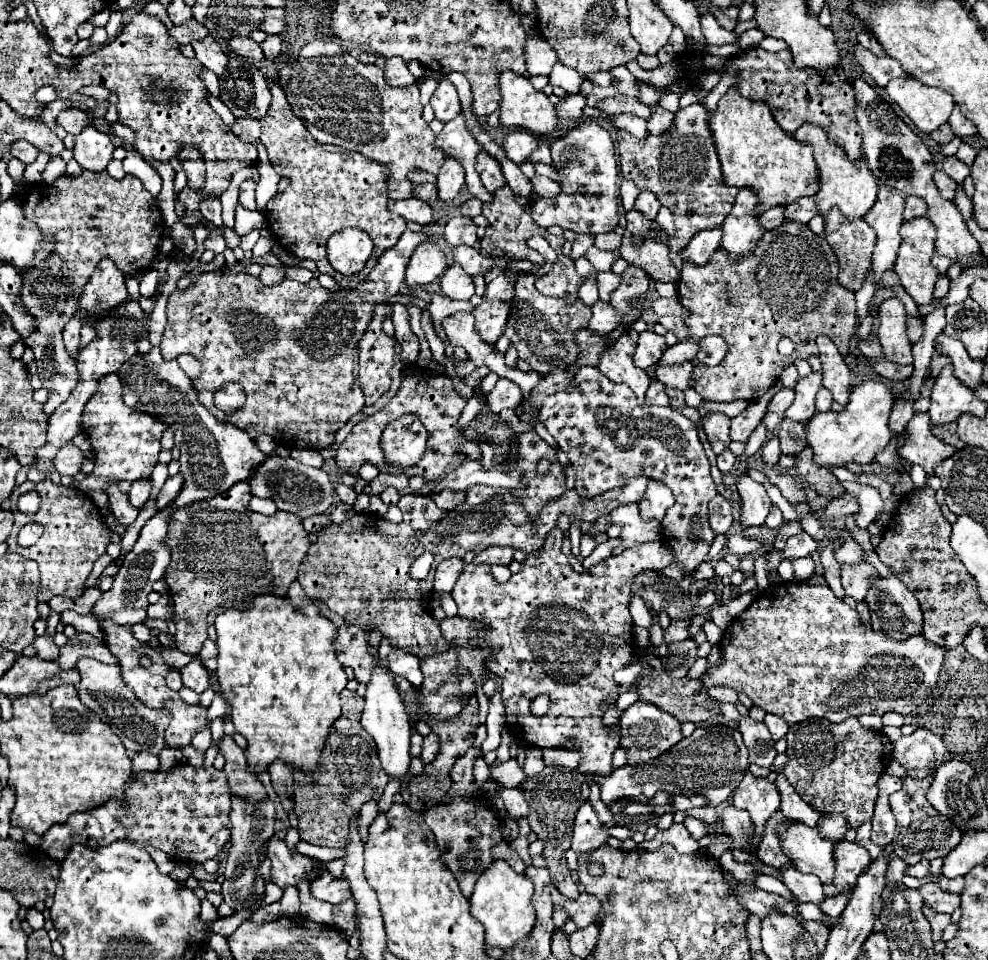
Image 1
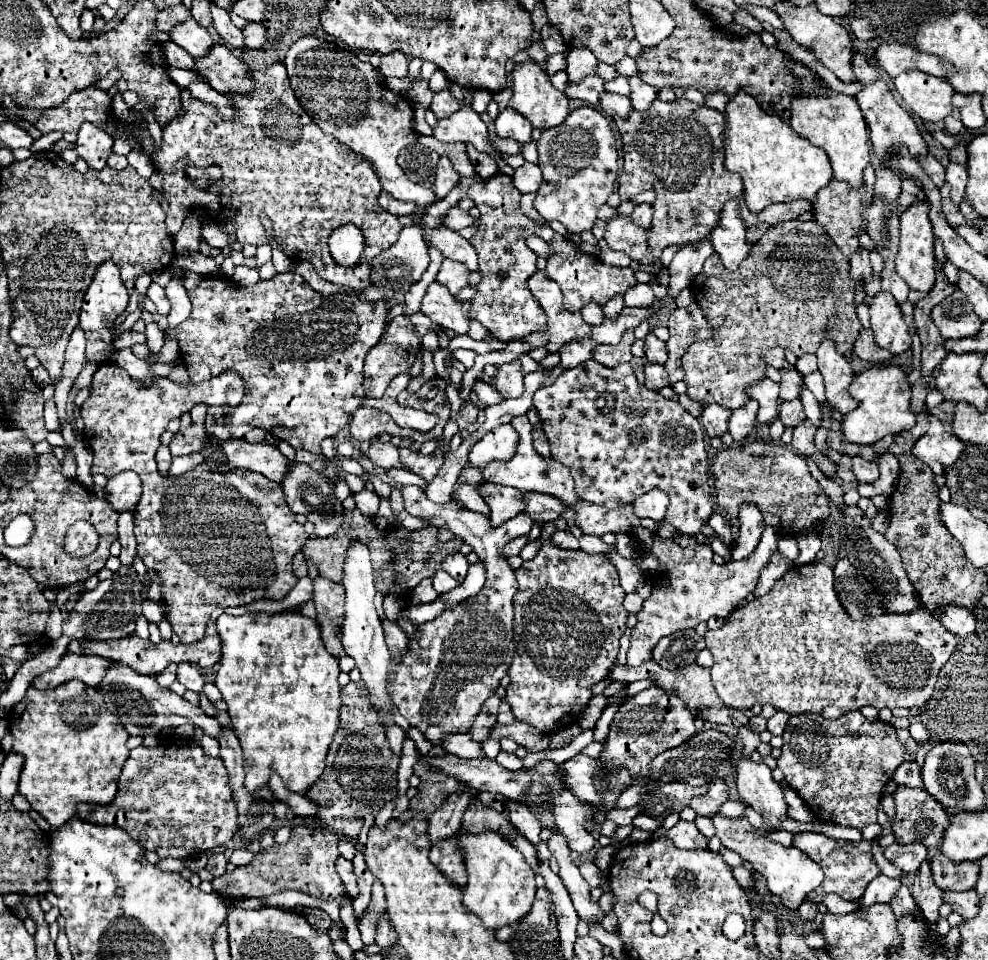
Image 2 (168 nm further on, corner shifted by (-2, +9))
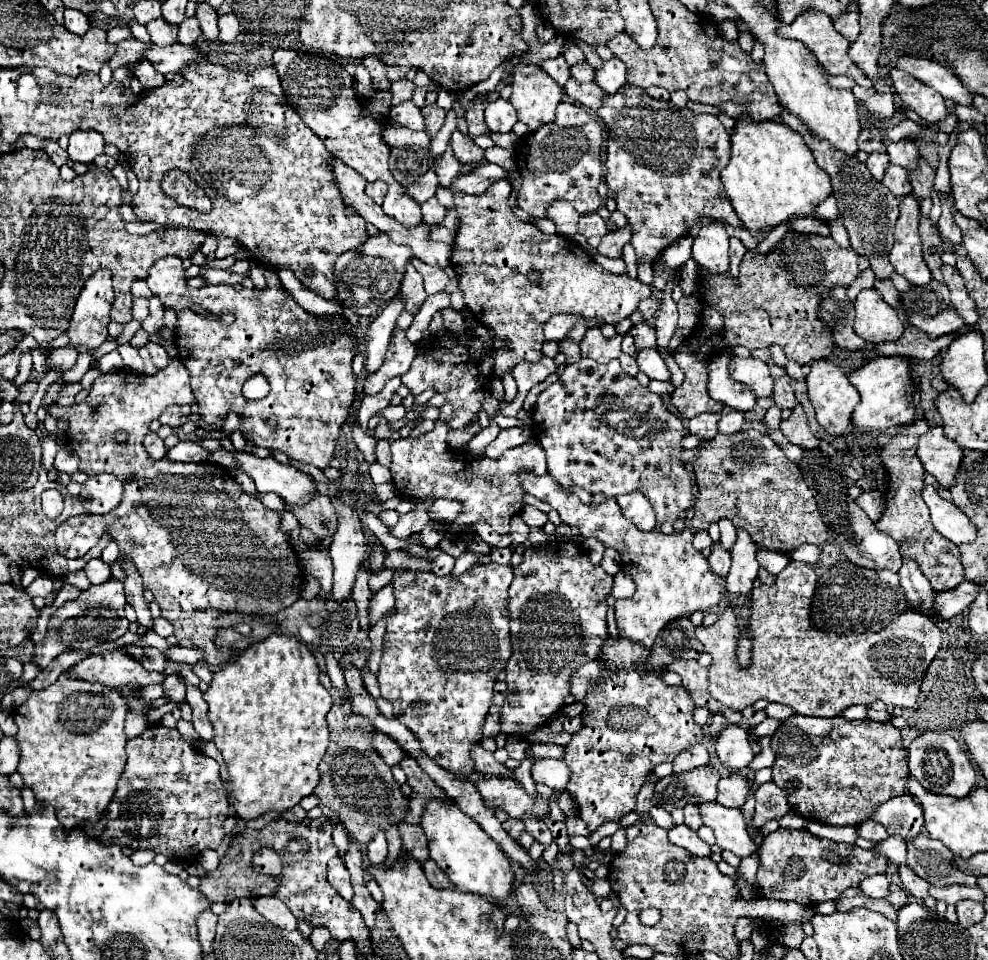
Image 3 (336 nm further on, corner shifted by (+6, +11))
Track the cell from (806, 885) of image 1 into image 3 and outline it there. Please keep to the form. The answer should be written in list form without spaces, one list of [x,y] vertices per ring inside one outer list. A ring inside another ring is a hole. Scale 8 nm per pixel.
[[[713,801],[713,803],[701,803],[699,811],[701,811],[703,825],[715,831],[717,845],[721,849],[729,849],[741,859],[759,849],[759,845],[751,841],[739,809],[729,809]]]

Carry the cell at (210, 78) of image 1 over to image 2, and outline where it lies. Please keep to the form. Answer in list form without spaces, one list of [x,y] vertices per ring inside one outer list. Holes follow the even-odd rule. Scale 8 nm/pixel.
[[[163,43],[165,45],[165,57],[167,57],[167,63],[171,67],[179,67],[179,69],[193,69],[197,59],[195,57],[189,57],[189,53],[185,53],[185,49],[173,45],[173,43]]]

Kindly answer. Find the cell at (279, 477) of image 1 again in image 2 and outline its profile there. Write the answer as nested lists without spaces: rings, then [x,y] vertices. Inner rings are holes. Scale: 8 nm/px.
[[[291,461],[289,471],[287,471],[285,479],[281,481],[281,487],[283,487],[283,493],[285,493],[289,509],[293,513],[307,515],[307,521],[311,521],[313,525],[317,525],[317,533],[315,535],[329,537],[329,535],[333,535],[339,529],[339,525],[343,521],[343,511],[345,509],[337,501],[337,497],[333,495],[333,489],[331,489],[329,481],[325,481],[323,473],[313,471],[307,463],[295,463],[295,461]]]

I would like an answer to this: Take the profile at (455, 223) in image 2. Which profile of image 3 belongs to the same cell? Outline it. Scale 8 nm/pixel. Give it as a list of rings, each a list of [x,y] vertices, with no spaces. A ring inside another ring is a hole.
[[[433,197],[421,205],[421,213],[423,213],[423,223],[441,223],[447,209]]]

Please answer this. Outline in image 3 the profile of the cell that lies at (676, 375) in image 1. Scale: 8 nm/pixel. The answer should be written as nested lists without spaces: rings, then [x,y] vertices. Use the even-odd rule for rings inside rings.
[[[645,321],[637,323],[631,327],[631,335],[635,339],[635,347],[643,349],[643,347],[655,347],[655,329],[649,327]]]

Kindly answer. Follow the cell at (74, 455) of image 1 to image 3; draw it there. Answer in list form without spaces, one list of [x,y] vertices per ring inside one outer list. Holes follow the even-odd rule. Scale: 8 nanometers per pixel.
[[[61,347],[61,349],[55,349],[55,351],[51,353],[51,357],[53,357],[53,367],[55,367],[55,369],[61,367],[61,371],[65,373],[67,369],[71,369],[71,367],[77,363],[79,353],[77,353],[77,349],[73,349],[73,347]]]

